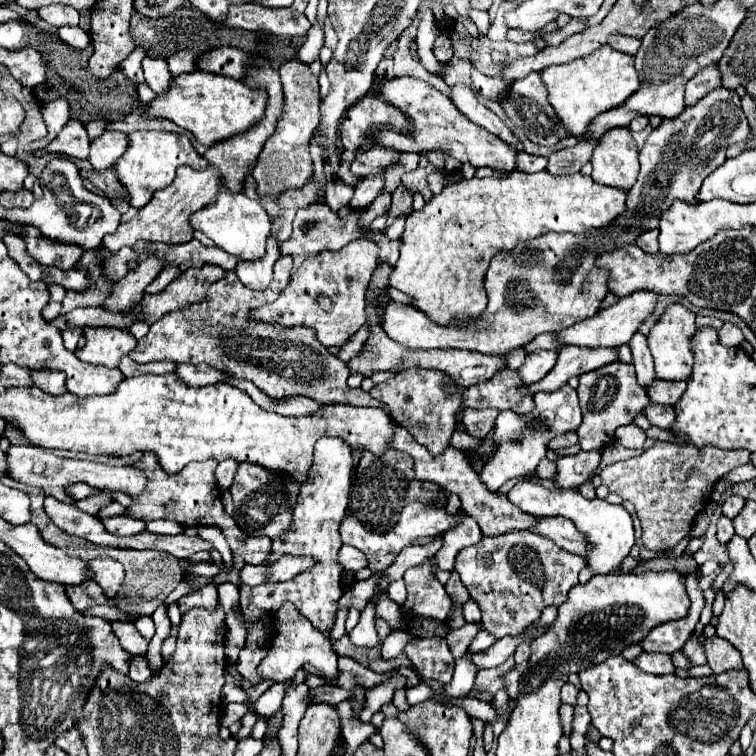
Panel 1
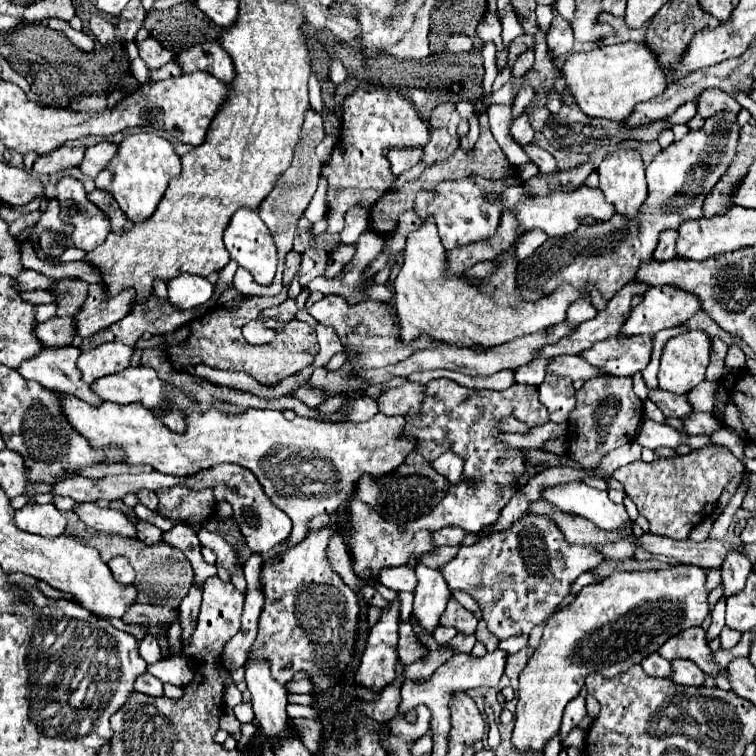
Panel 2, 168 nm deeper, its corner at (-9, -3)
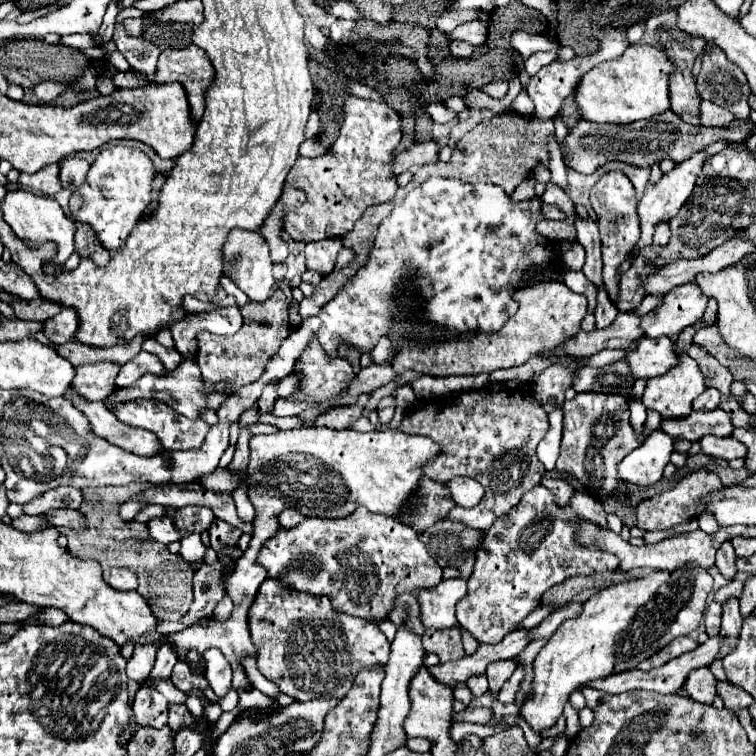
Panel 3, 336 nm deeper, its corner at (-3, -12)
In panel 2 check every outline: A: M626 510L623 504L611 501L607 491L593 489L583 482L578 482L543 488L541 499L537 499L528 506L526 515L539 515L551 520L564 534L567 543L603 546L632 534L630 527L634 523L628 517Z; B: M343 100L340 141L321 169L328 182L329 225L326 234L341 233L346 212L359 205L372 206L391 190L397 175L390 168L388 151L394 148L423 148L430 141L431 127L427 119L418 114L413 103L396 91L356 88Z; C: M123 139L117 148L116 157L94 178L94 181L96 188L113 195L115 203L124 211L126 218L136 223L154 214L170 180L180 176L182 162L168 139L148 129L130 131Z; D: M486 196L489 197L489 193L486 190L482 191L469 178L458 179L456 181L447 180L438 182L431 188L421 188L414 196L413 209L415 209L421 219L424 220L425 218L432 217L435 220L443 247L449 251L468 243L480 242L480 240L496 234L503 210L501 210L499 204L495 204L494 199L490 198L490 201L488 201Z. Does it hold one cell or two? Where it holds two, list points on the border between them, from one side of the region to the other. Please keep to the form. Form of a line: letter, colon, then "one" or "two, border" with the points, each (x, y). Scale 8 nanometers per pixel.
A: two, border (541, 499), (544, 498), (563, 512), (583, 516), (605, 530), (611, 531), (629, 527)
B: one
C: one
D: one

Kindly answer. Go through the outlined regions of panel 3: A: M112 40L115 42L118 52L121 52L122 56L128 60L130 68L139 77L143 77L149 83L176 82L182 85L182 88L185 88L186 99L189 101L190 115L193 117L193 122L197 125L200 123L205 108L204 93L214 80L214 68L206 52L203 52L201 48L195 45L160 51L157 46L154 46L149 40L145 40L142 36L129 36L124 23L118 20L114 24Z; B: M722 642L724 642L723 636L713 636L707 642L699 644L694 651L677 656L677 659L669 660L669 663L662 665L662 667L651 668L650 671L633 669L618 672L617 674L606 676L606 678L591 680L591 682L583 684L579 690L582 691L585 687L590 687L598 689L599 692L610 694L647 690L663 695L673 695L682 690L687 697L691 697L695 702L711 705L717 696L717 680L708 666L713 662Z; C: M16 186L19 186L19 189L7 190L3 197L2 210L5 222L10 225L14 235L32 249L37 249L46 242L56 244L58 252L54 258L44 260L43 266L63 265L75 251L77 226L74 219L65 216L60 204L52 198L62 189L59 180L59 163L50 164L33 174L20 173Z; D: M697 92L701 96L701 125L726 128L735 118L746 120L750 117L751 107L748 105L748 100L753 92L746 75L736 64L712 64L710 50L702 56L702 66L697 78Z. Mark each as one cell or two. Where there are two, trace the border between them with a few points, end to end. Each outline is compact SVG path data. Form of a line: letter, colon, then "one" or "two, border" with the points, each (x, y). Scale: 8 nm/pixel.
A: two, border (161, 51), (152, 74), (135, 72)
B: two, border (707, 667), (695, 668), (686, 677), (682, 684), (682, 689)
C: two, border (19, 189), (27, 188), (51, 197)
D: two, border (701, 99), (713, 101), (724, 107), (735, 117)

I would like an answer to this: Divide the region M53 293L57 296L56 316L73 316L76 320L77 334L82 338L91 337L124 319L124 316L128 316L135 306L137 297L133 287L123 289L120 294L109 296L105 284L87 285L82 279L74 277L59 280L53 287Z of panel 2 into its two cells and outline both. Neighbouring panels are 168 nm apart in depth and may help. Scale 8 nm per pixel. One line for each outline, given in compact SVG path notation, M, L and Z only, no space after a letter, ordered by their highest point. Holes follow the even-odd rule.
M69 277L57 282L53 287L53 293L56 294L57 305L56 316L74 316L80 308L84 306L87 299L88 285L82 279Z
M89 284L84 306L73 316L78 336L91 337L128 316L136 304L133 287L109 296L105 284Z

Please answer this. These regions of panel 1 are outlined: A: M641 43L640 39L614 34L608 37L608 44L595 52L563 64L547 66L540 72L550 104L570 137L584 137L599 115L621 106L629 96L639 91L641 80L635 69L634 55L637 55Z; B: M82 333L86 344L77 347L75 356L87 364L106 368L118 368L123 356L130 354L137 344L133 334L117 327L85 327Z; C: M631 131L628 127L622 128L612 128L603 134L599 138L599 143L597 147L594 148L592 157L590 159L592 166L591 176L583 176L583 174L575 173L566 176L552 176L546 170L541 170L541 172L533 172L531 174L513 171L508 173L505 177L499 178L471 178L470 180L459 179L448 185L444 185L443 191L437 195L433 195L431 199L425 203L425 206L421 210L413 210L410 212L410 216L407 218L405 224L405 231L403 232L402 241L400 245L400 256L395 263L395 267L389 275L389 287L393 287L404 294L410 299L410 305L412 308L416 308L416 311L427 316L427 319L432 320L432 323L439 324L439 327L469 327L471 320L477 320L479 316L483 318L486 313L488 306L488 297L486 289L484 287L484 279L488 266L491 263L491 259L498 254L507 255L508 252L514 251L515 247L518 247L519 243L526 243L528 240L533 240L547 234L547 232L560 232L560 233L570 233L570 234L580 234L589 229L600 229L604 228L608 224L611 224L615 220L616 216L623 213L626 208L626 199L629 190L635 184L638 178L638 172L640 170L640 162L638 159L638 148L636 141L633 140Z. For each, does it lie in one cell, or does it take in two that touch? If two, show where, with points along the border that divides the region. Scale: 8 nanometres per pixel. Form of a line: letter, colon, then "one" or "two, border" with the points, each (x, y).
A: two, border (607, 44), (620, 50), (633, 56)
B: one
C: two, border (591, 176), (597, 183), (617, 187), (627, 192)

